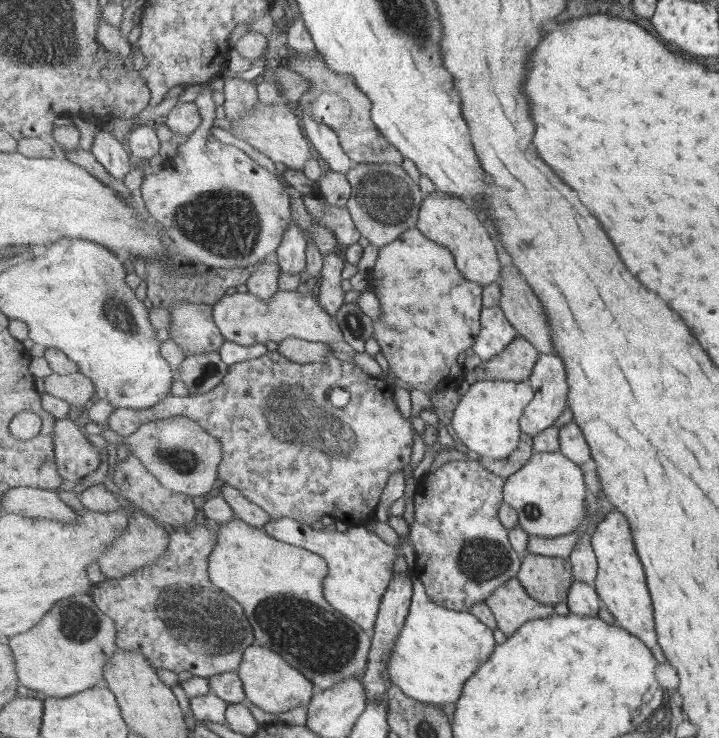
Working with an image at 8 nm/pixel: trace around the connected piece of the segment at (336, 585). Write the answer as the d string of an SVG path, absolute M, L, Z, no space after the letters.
M295 518L273 519L264 529L275 539L287 544L306 548L323 556L329 564L329 573L325 577L325 598L341 614L349 616L357 626L362 626L367 636L375 636L375 623L381 608L383 595L393 579L393 564L398 553L402 553L410 567L417 562L417 552L411 534L399 536L400 546L386 544L373 531L365 526L349 527L345 532L325 530L320 526L300 523Z

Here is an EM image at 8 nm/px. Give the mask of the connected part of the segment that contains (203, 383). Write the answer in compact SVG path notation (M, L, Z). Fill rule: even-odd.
M219 351L210 354L195 354L186 357L179 366L181 380L188 389L190 395L201 395L216 388L229 373L231 366L220 356Z

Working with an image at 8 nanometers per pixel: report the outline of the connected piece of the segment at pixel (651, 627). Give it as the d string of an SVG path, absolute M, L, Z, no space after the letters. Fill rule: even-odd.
M615 510L599 521L591 535L599 564L595 586L599 596L607 604L617 623L637 638L641 638L644 644L651 648L659 664L667 662L660 646L656 620L653 618L655 610L653 610L652 594L649 594L649 586L645 578L645 566L639 556L629 518Z

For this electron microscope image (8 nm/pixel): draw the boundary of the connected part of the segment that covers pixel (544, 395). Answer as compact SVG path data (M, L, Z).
M540 353L539 361L535 363L532 376L527 381L536 393L533 401L525 408L521 417L521 431L531 437L553 427L557 419L568 408L569 384L563 358L558 354Z

